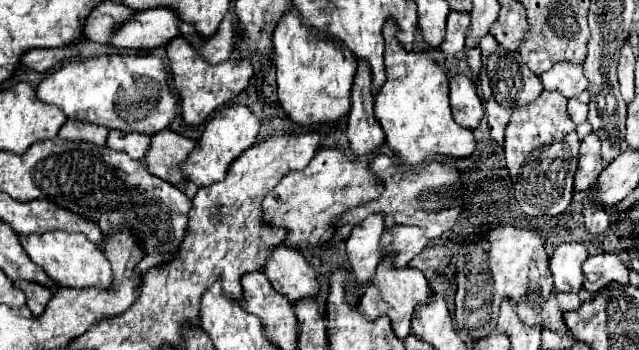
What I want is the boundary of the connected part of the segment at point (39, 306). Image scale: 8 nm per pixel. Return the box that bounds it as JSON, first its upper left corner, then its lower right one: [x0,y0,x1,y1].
[17,280,53,314]

